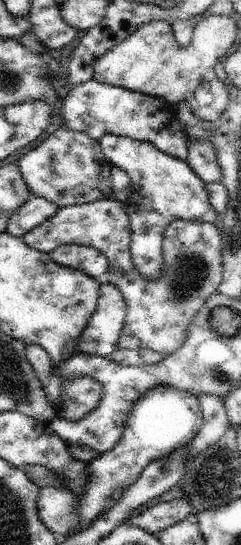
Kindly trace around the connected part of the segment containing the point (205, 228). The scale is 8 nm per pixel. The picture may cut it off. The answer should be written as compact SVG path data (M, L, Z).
M115 198L60 207L54 216L28 232L22 241L29 248L48 255L60 246L72 244L93 247L102 252L109 261L109 268L101 281L116 286L127 307L118 348L130 351L147 349L162 353L166 358L185 344L190 324L222 283L221 229L214 223L196 220L172 222L161 240L163 271L158 279L146 279L132 263L132 230L125 208L126 204Z

